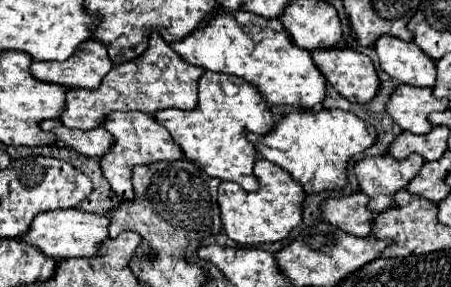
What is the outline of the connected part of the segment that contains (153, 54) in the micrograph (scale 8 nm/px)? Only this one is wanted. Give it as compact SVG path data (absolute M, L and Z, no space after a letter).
M158 32L150 34L148 50L124 64L114 66L108 76L100 82L98 90L88 88L70 88L66 92L66 106L60 116L60 122L66 128L98 128L98 124L114 110L140 110L154 114L162 108L180 108L192 110L198 102L196 82L202 76L202 68L186 64Z

